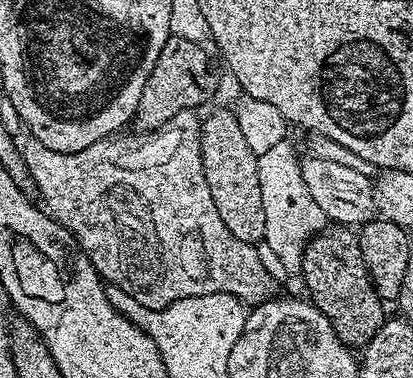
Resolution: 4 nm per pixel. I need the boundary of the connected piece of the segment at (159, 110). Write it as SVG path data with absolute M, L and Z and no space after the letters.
M171 35L160 51L160 59L156 59L156 67L152 67L144 83L144 91L140 91L140 103L134 112L133 128L143 129L143 134L146 135L153 134L166 125L172 115L185 109L197 110L198 105L217 95L218 73L210 62L210 53L206 48L203 42Z

